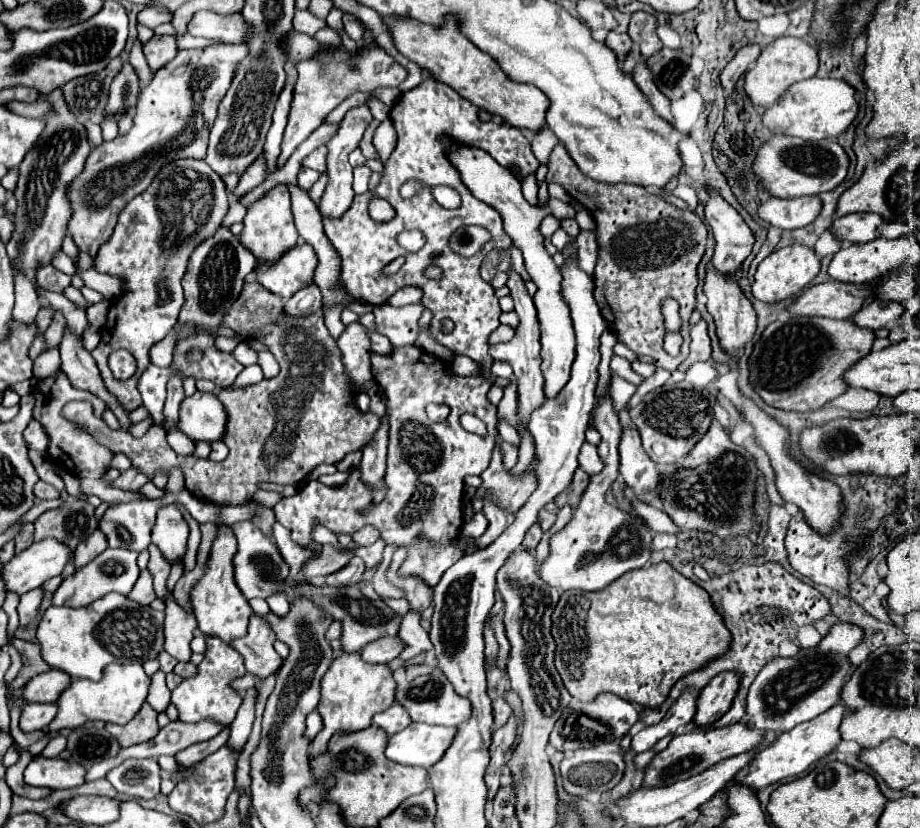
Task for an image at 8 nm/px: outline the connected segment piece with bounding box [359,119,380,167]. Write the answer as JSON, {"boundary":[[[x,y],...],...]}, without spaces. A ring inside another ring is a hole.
{"boundary":[[[373,119],[373,121],[368,125],[367,129],[365,130],[363,138],[359,144],[362,154],[364,155],[366,159],[365,165],[367,167],[369,167],[369,165],[367,165],[367,159],[377,158],[375,148],[372,144],[372,138],[379,124],[380,124],[380,121],[378,121],[377,119]]]}

